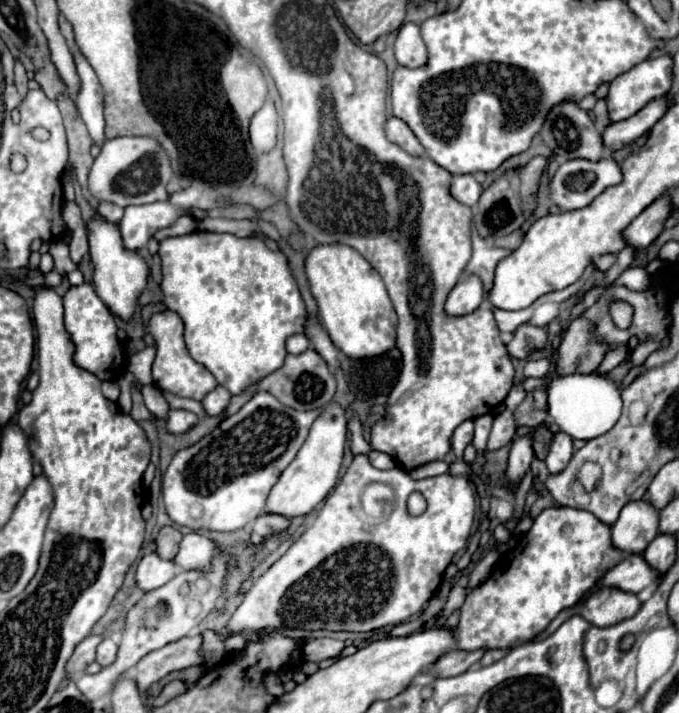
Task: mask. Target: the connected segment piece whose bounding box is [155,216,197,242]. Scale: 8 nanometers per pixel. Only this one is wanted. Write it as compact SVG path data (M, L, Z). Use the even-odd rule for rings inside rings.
M181 216L171 228L165 228L165 230L159 230L155 234L155 238L161 242L161 240L167 240L167 238L173 238L173 236L183 236L183 234L191 234L197 230L197 220L191 218L191 216Z

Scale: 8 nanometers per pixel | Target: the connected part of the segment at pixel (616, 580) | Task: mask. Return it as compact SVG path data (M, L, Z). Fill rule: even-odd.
M631 554L615 568L611 568L595 588L603 584L603 586L613 586L625 592L639 594L641 590L645 590L651 584L657 584L659 580L661 580L659 570L651 568L641 554Z

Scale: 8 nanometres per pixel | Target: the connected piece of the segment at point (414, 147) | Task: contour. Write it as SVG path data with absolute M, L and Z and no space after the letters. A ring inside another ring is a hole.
M389 116L385 132L387 132L387 138L391 142L395 142L397 146L401 146L405 152L409 152L413 156L423 156L425 154L425 148L419 144L419 140L411 132L411 128L407 124L403 124L403 120L399 120L395 116Z

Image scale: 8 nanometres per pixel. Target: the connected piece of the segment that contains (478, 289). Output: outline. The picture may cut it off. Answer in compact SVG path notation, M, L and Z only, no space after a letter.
M465 276L449 294L445 302L445 312L451 316L471 314L485 298L485 288L479 276Z

